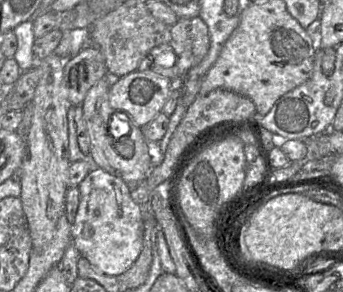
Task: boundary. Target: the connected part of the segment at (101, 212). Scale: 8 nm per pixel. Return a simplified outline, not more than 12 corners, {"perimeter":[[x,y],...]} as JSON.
{"perimeter":[[98,167],[77,186],[74,246],[108,274],[139,256],[142,211]]}

